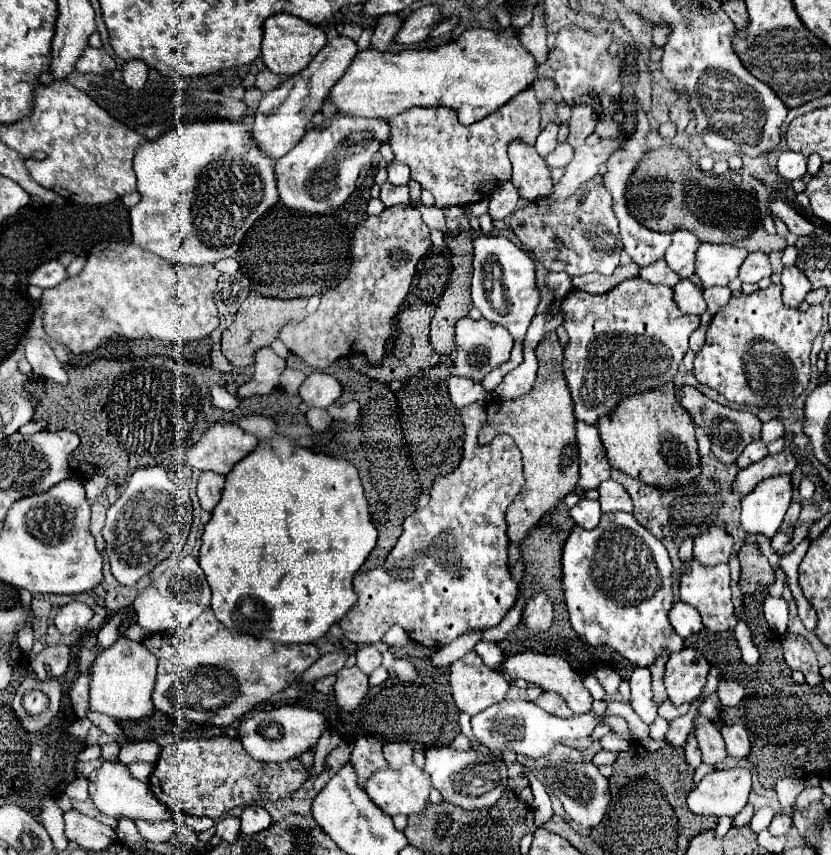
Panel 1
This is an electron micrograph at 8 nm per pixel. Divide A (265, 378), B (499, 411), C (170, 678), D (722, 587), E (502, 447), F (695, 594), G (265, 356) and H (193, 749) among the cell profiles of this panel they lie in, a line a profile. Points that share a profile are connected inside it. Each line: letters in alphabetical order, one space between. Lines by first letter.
A G
B
C
D F
E
H

